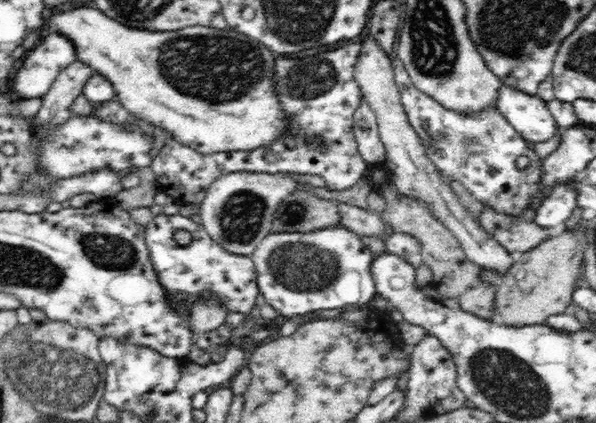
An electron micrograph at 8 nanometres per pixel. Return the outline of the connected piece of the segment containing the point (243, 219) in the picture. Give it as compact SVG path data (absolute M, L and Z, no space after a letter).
M241 171L231 174L223 175L219 179L216 179L209 187L200 204L200 216L202 226L205 231L217 242L223 249L229 251L229 253L248 256L257 249L258 243L272 231L272 223L274 220L274 213L279 207L279 204L292 194L293 191L297 191L301 185L301 181L297 181L295 177L291 177L289 172L249 172Z

